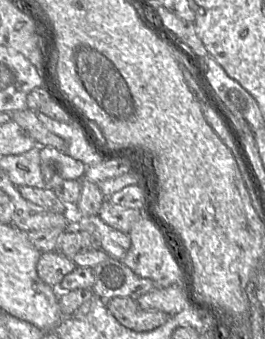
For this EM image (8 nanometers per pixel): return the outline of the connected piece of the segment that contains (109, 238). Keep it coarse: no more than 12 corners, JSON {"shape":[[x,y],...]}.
{"shape":[[69,209],[69,228],[91,234],[109,256],[122,260],[131,246],[128,233],[98,215]]}

